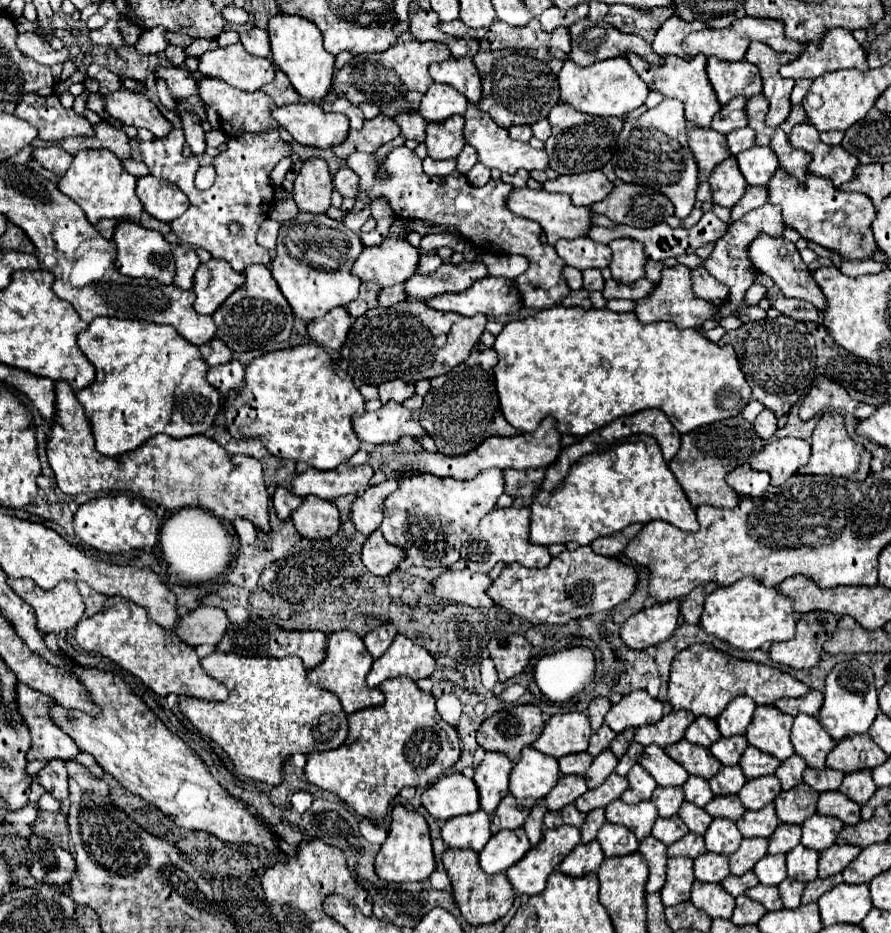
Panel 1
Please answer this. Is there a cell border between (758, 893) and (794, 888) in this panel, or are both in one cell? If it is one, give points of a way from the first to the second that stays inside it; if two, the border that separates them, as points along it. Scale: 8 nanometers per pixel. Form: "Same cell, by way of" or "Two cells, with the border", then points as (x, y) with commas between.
Two cells, with the border (778, 886), (778, 891), (781, 900), (783, 901), (784, 907)

